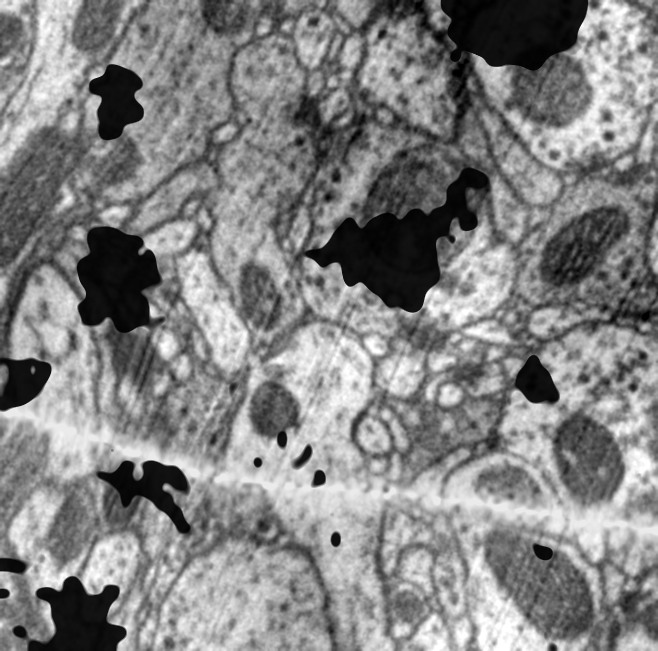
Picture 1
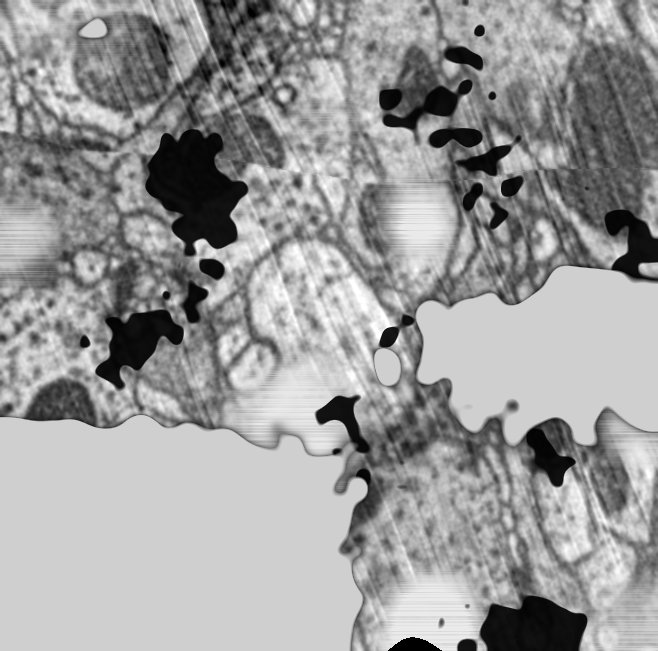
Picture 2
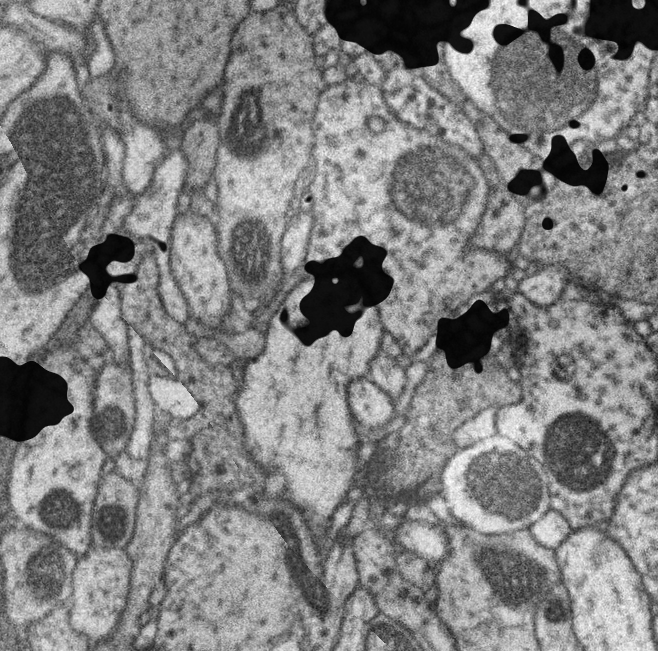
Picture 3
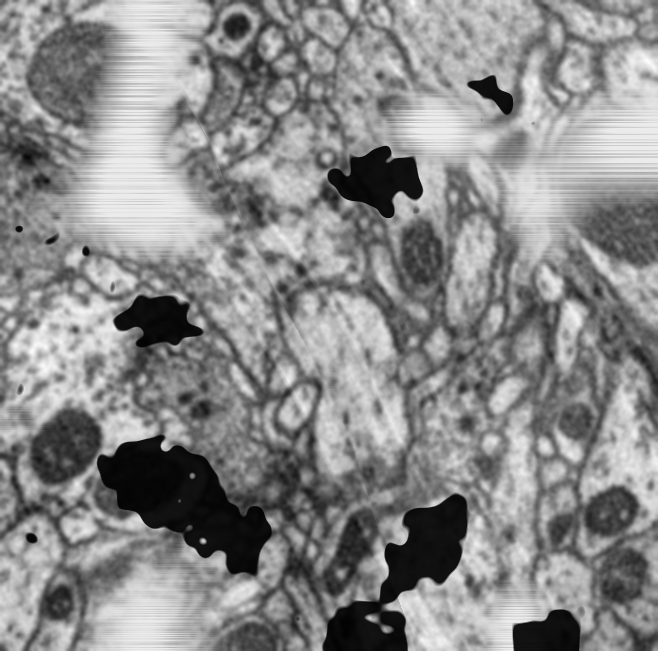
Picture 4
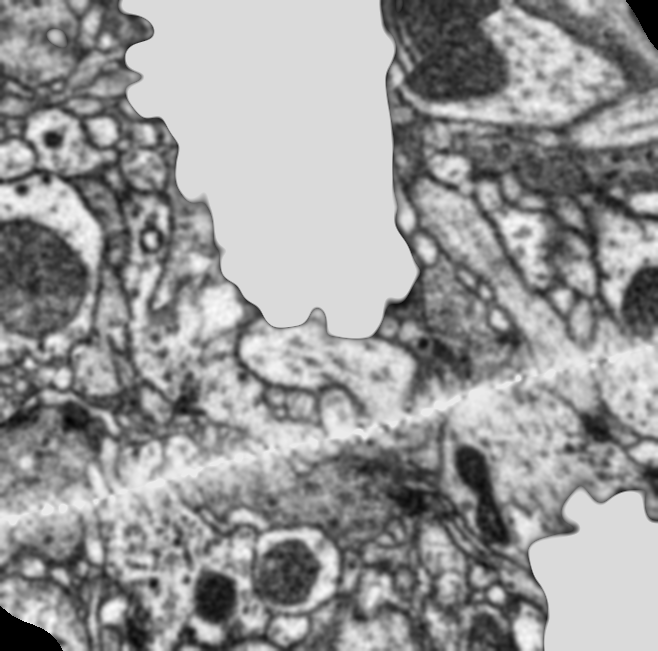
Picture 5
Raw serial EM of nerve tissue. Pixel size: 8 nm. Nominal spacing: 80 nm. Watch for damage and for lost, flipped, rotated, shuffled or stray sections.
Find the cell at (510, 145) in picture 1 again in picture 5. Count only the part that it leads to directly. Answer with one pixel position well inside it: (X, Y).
(92, 364)

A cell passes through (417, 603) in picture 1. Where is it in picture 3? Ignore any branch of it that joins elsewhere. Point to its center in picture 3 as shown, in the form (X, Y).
(361, 608)

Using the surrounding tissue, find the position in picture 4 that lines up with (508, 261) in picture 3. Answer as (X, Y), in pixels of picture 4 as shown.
(143, 257)

